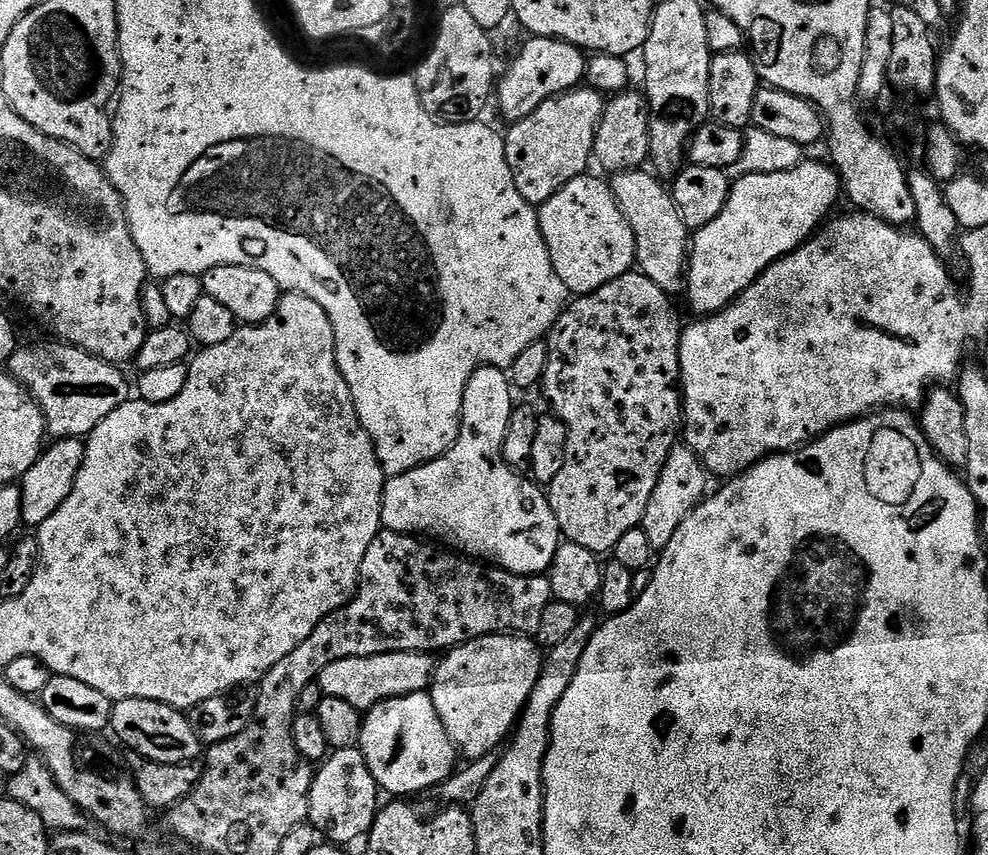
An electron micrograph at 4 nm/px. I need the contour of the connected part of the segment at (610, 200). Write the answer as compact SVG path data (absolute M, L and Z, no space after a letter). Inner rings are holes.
M585 174L566 182L566 186L558 190L558 194L554 194L538 208L540 229L542 238L550 250L550 262L554 262L554 270L558 270L558 278L562 278L569 293L576 296L585 296L606 286L606 282L614 282L614 278L633 271L636 263L634 230L626 214L622 214L611 187L592 175Z

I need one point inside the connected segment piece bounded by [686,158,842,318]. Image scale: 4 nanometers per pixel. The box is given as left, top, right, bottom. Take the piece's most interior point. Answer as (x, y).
(767, 216)

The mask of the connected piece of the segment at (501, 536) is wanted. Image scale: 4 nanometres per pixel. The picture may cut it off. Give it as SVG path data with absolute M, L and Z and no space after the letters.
M487 364L484 368L474 370L474 374L470 374L470 382L466 382L466 390L462 394L460 433L456 441L452 443L437 460L432 460L428 464L418 466L414 470L385 479L384 497L382 498L382 518L380 522L387 531L402 532L406 536L414 536L417 538L431 538L433 541L441 540L441 542L436 542L477 562L487 562L489 565L504 568L506 571L513 572L519 576L539 576L547 573L549 569L551 569L552 563L554 562L554 554L560 549L562 543L560 527L554 518L554 510L550 506L545 489L531 479L525 478L525 480L523 480L523 478L520 477L521 473L517 471L517 469L510 467L510 465L505 462L504 455L502 454L502 446L506 440L506 434L510 426L510 418L512 417L512 409L514 407L512 392L514 393L514 385L509 373L503 368L495 368Z

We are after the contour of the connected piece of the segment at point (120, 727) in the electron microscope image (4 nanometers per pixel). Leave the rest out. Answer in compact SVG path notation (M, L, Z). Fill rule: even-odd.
M150 698L115 701L112 705L110 732L113 732L130 751L137 752L137 757L159 764L187 764L195 761L202 752L198 734L194 734L194 726L190 726L187 715L181 709L154 702Z

